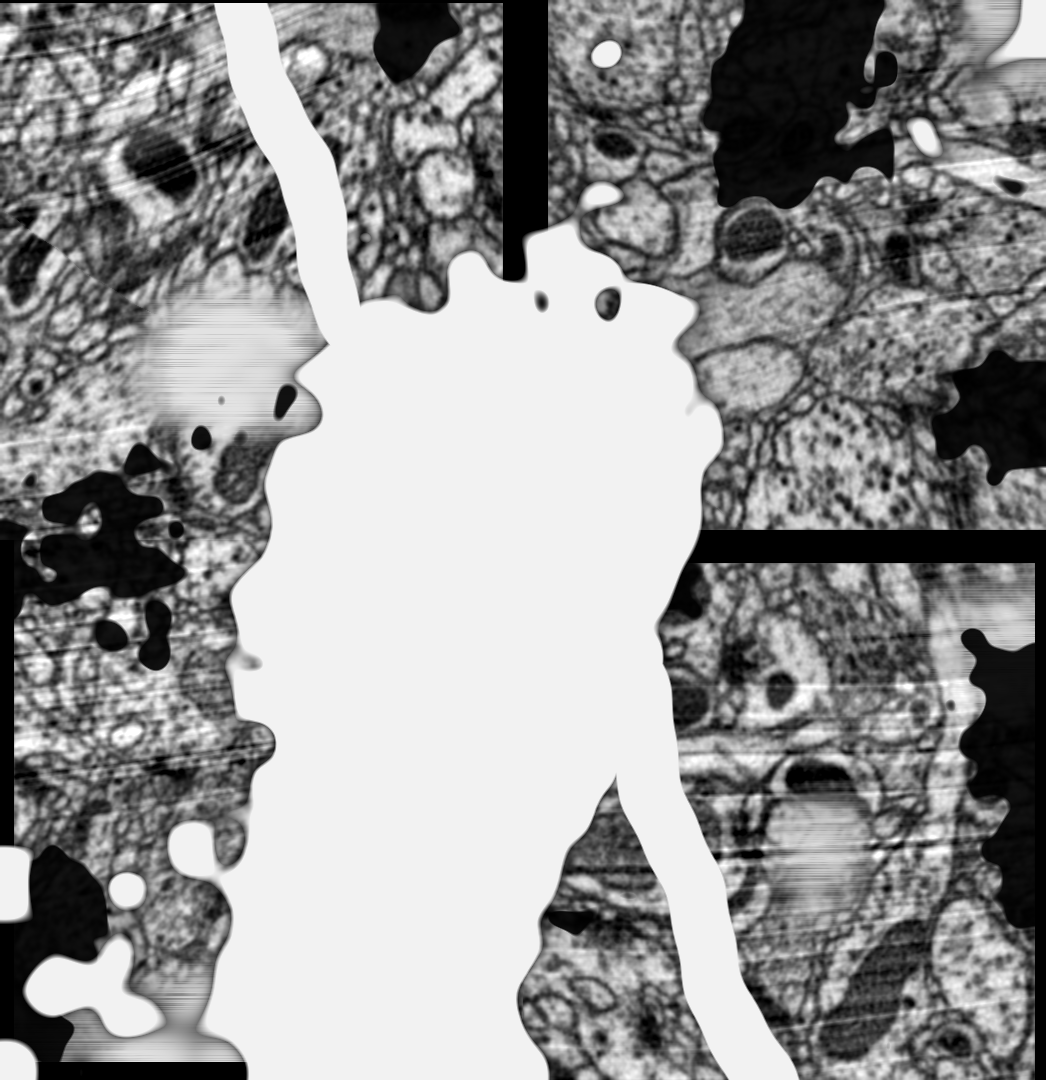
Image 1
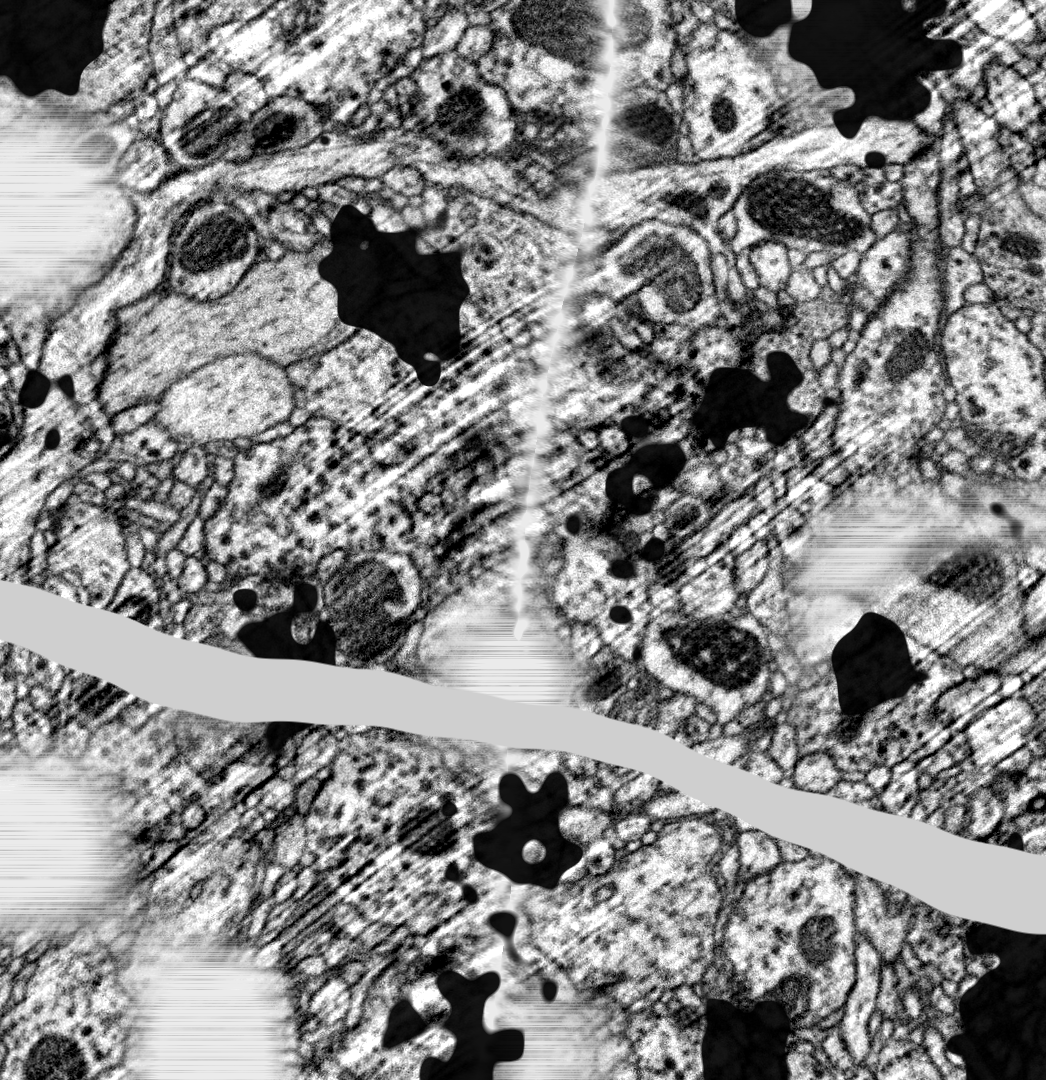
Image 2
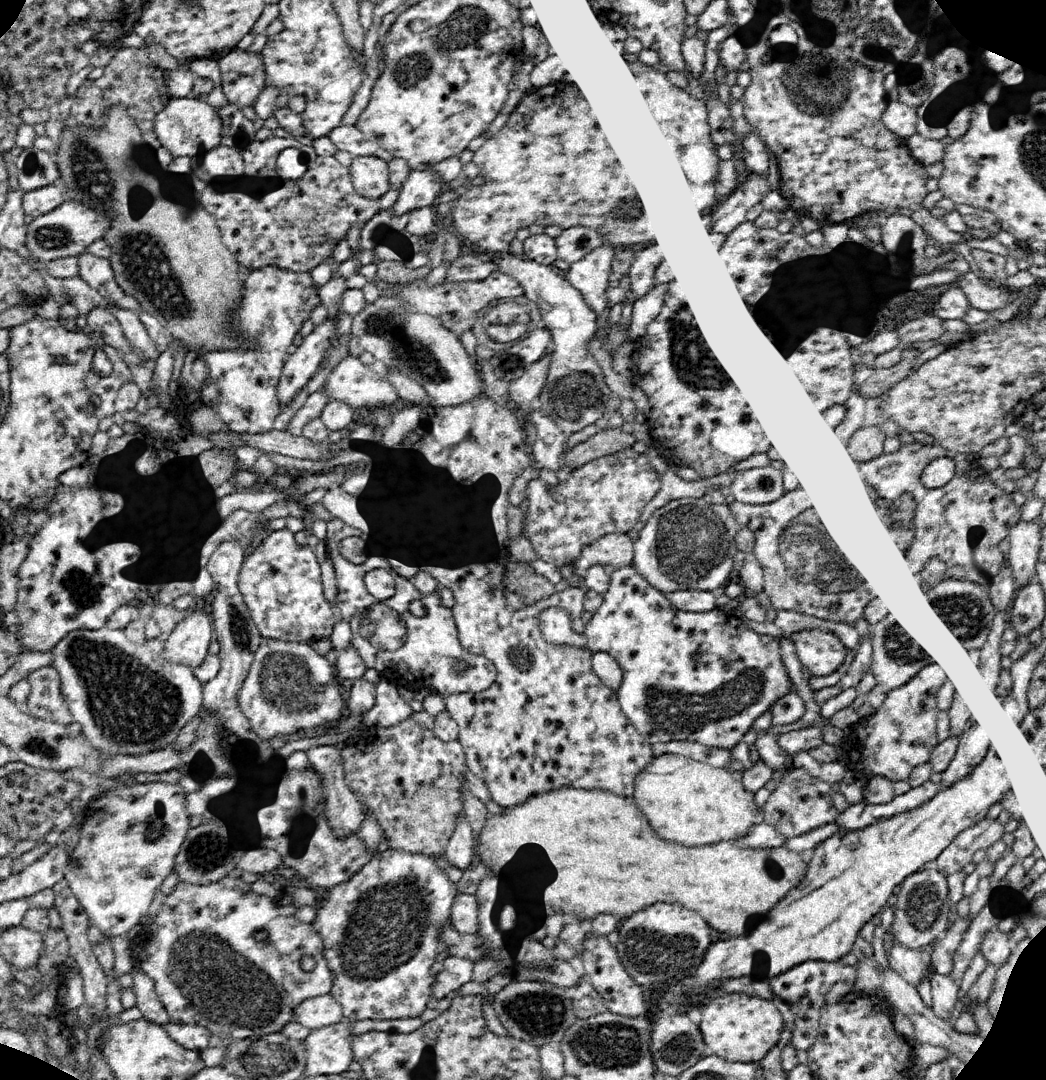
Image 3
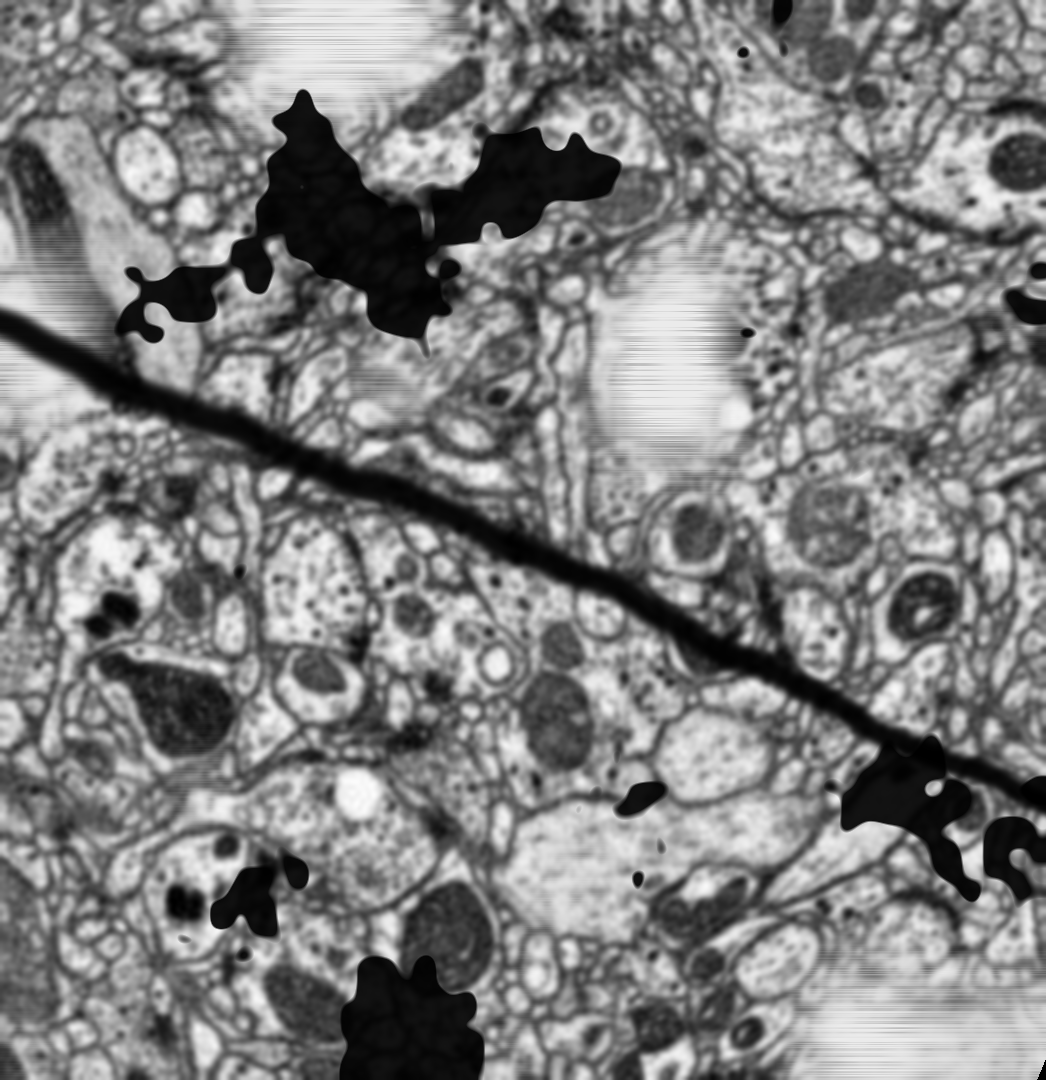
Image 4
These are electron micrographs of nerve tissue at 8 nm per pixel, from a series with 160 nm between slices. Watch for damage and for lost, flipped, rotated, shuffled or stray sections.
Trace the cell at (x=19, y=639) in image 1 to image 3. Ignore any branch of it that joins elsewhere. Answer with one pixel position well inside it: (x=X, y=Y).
(x=1028, y=608)

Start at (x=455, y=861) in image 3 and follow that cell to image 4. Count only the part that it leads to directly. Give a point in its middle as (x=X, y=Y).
(x=502, y=817)

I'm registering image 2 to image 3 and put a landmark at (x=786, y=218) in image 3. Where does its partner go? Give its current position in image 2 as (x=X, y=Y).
(x=445, y=947)

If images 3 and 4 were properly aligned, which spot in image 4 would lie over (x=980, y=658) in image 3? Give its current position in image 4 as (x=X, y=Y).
(x=957, y=653)

